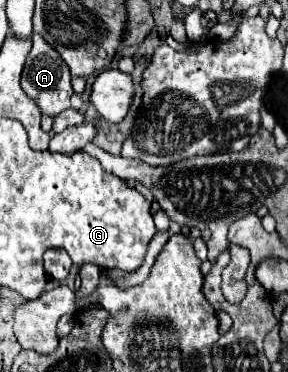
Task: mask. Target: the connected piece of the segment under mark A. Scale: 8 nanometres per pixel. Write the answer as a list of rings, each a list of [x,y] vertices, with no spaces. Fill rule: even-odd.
[[[32,35],[32,41],[34,41],[34,45],[32,45],[32,51],[22,69],[20,85],[22,85],[24,93],[28,97],[32,97],[32,101],[36,101],[42,115],[56,117],[58,113],[62,113],[64,109],[70,107],[70,97],[74,95],[72,85],[70,85],[70,69],[68,69],[68,65],[64,65],[64,61],[56,53],[56,49],[52,49],[40,35]]]

